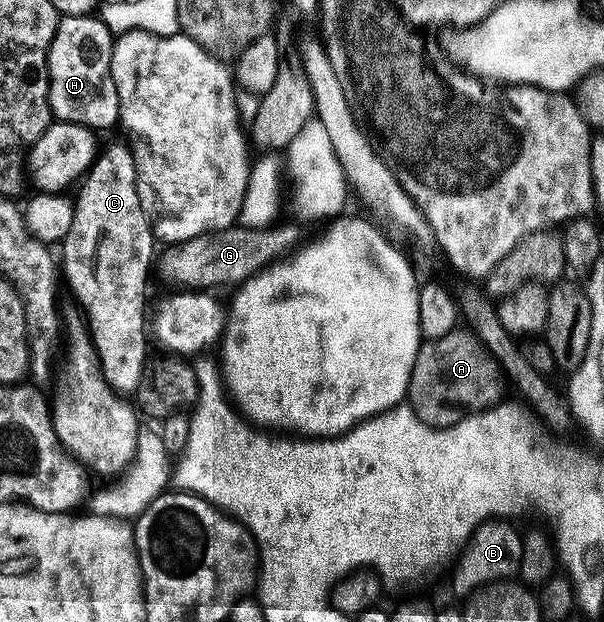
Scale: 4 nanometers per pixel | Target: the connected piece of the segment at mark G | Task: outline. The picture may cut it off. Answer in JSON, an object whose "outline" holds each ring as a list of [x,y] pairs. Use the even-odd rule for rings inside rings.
{"outline":[[[234,224],[224,230],[214,230],[211,234],[200,234],[186,242],[166,245],[162,249],[165,251],[162,254],[160,251],[156,259],[156,273],[161,273],[161,278],[167,285],[177,286],[173,288],[184,288],[189,292],[205,292],[213,288],[209,286],[225,286],[228,282],[240,284],[245,279],[258,274],[278,256],[284,255],[290,249],[288,246],[296,240],[295,227],[276,226],[266,229],[249,229],[243,225]]]}

